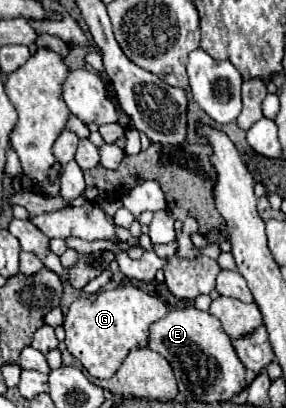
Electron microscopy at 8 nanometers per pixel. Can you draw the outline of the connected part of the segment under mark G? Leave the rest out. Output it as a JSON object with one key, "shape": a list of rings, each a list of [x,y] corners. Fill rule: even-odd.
{"shape":[[[132,284],[78,298],[72,302],[62,324],[66,330],[66,348],[82,362],[90,376],[110,378],[116,374],[130,350],[146,344],[148,326],[168,314],[168,310],[170,308],[162,300],[142,292]]]}

